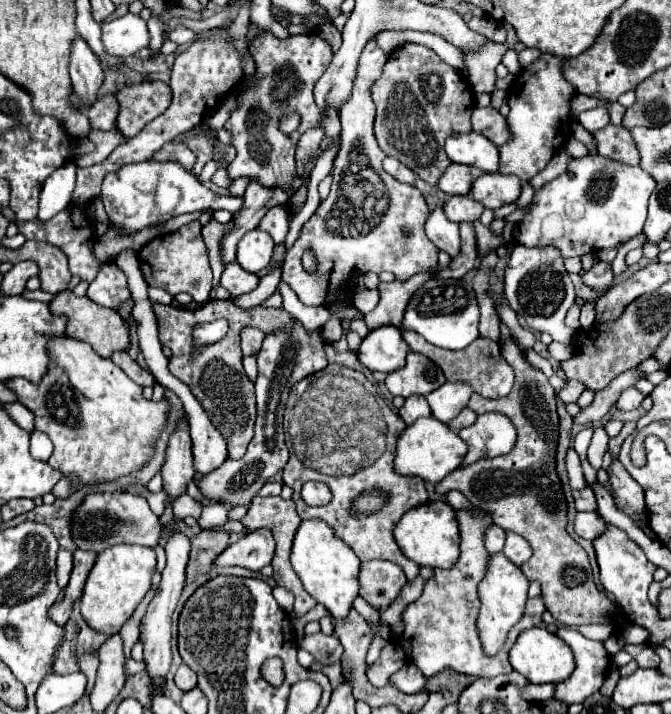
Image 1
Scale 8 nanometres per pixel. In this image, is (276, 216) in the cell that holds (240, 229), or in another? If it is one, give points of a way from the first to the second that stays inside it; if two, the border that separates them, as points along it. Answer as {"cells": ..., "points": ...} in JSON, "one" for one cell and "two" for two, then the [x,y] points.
{"cells":"two","points":[[258,228],[261,219],[265,216],[265,213],[269,209],[271,209],[271,207],[274,207],[275,205],[286,206]]}

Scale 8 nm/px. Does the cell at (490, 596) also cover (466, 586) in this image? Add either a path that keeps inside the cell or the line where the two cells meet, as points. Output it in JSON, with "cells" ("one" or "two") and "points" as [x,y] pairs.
{"cells":"two","points":[[490,554],[488,556],[487,572],[478,586],[480,611],[476,624],[480,635],[480,642],[482,642],[485,651]]}

